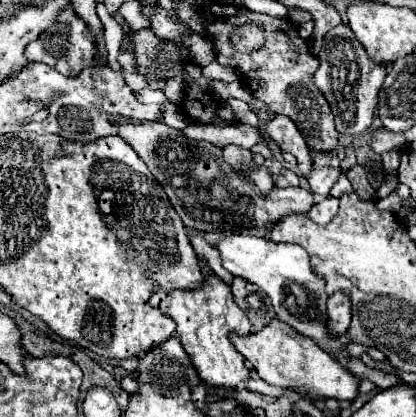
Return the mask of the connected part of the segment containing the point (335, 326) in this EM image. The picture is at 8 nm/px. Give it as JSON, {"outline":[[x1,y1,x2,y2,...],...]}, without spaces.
{"outline":[[338,291,328,299,326,305,328,311,328,329,332,331,332,335,344,335,346,329,350,327,350,299,346,293]]}

